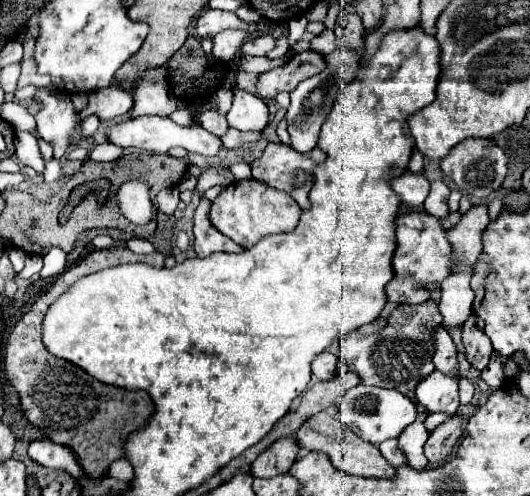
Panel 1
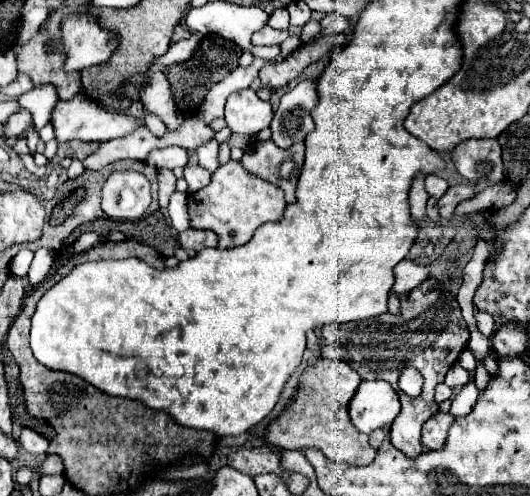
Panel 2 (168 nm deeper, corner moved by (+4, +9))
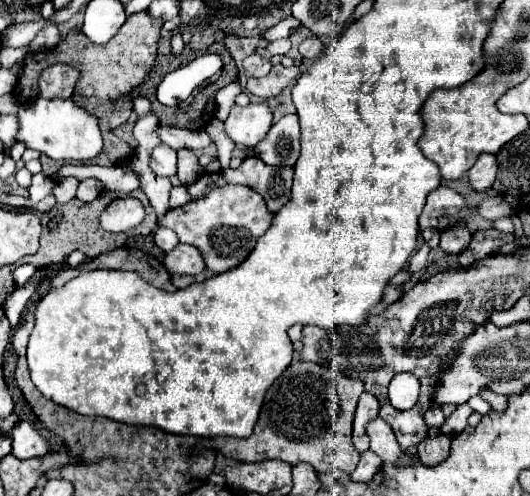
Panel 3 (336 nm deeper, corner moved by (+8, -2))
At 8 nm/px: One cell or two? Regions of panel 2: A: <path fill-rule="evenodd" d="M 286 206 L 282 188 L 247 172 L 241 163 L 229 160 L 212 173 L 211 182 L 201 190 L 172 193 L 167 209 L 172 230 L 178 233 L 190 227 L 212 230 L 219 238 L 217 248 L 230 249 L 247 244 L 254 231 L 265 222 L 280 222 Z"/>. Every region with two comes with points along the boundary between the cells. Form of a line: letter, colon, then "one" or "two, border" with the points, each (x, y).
A: two, border (189, 193), (187, 214), (191, 226)

